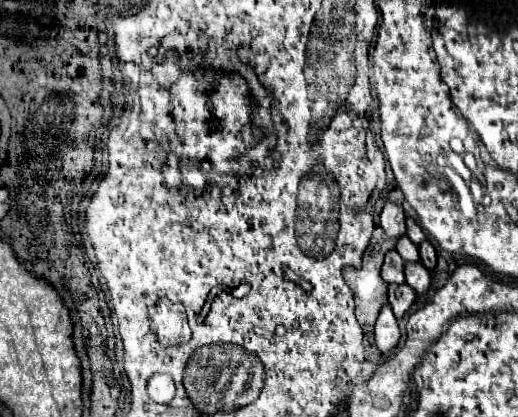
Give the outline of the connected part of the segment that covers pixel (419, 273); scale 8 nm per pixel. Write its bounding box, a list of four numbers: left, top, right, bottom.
[405,263,431,295]

